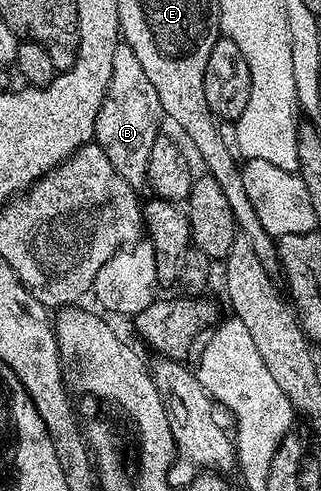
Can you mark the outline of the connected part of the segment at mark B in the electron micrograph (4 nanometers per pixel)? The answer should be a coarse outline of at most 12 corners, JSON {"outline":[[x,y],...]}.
{"outline":[[119,42],[94,142],[146,184],[164,119],[137,53]]}

